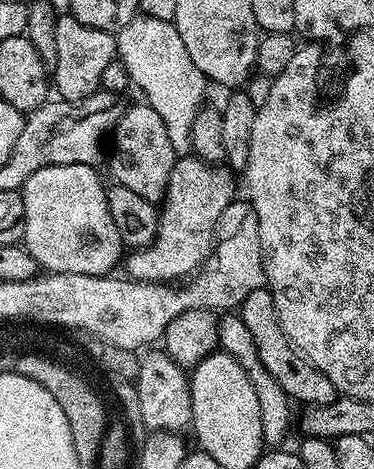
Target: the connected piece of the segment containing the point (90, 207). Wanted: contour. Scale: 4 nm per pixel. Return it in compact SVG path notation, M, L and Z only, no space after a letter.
M54 165L53 167L41 167L41 171L33 171L33 175L29 175L29 179L22 187L22 195L25 199L25 235L22 244L29 251L29 255L33 255L33 259L39 264L40 270L47 273L68 273L69 275L101 275L108 276L112 272L111 269L115 264L122 262L125 257L125 246L121 239L117 226L113 224L113 215L109 215L109 207L107 206L107 190L105 181L95 174L96 170L90 165Z

